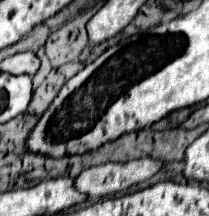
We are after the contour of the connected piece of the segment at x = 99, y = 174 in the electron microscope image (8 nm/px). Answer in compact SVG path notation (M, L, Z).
M139 158L129 162L105 162L83 170L75 178L75 188L87 196L87 200L99 200L109 194L127 190L139 182L145 182L159 172L163 162L153 158Z

